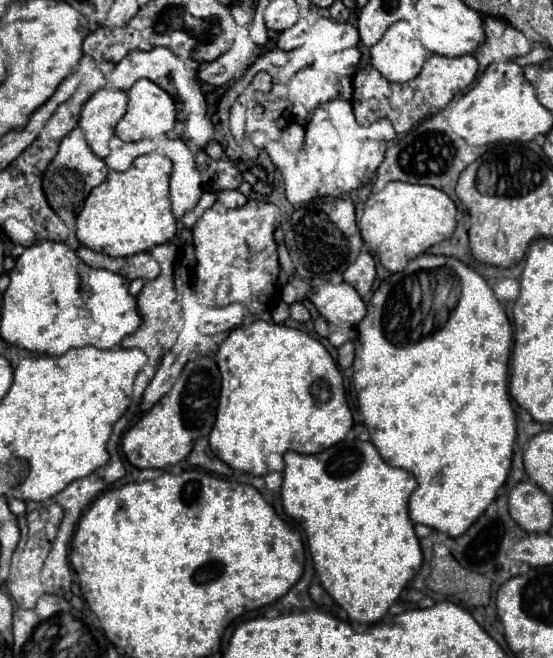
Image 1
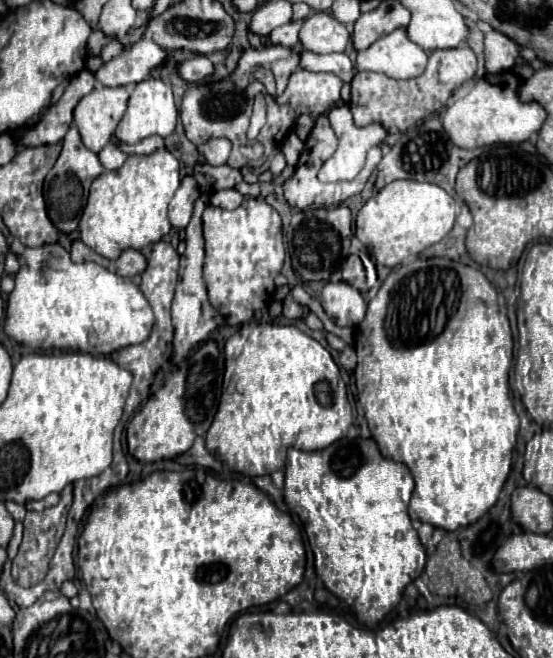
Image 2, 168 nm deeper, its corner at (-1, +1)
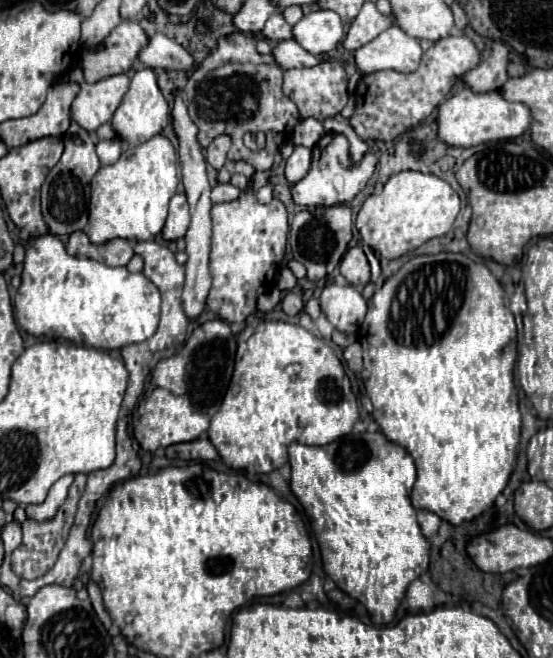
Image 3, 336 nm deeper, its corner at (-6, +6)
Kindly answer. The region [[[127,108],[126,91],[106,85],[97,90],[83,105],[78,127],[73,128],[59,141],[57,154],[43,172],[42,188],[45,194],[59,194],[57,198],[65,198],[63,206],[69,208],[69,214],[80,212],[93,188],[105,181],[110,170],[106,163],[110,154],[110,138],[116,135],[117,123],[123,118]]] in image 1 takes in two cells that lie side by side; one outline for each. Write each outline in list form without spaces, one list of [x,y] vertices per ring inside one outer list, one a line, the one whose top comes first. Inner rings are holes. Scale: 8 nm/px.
[[[110,85],[97,90],[83,105],[78,127],[81,127],[91,150],[99,158],[106,160],[109,157],[110,138],[116,135],[117,123],[127,108],[126,91]]]
[[[76,127],[59,141],[57,154],[43,172],[42,188],[45,190],[45,194],[59,194],[57,198],[65,198],[63,206],[69,208],[67,211],[69,214],[75,215],[81,211],[93,188],[105,181],[109,170],[106,160],[99,158],[91,150],[81,127]]]

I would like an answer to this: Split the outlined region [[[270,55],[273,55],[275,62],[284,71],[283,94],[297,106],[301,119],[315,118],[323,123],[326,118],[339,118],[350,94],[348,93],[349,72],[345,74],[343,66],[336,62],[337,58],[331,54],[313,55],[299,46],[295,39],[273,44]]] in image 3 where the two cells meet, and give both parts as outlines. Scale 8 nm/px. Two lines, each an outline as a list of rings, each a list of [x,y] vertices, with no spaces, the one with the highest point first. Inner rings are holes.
[[[295,39],[273,44],[270,55],[273,55],[273,59],[283,71],[316,66],[321,62],[333,59],[331,54],[313,55],[307,52],[302,46],[299,46]]]
[[[337,58],[319,63],[316,66],[285,70],[283,74],[283,94],[291,99],[299,109],[301,119],[315,118],[322,123],[326,118],[339,118],[341,110],[347,105],[349,72],[345,74]]]

